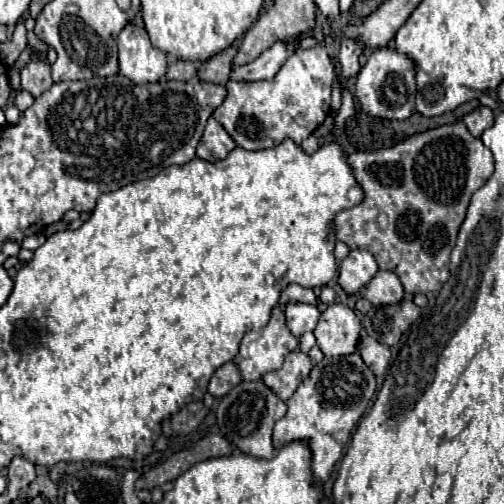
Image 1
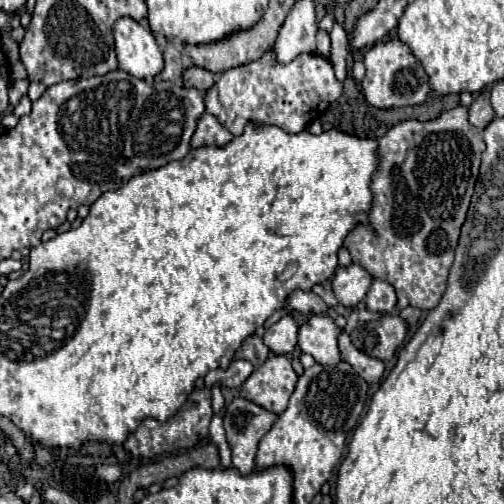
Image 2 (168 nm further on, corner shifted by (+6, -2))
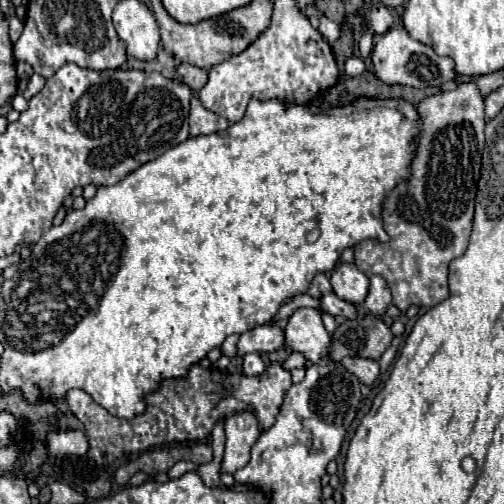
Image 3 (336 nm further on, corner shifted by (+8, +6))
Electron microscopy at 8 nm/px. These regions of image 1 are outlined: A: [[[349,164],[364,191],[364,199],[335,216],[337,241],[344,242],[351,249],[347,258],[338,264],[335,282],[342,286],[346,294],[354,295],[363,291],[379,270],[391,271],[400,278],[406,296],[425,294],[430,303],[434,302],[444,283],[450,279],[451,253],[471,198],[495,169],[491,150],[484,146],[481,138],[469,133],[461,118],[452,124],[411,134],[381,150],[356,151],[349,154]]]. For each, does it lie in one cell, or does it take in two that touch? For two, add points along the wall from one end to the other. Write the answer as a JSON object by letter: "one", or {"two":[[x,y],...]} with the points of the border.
{"A":{"two":[[351,250],[357,248],[365,249],[374,258],[379,269]]}}

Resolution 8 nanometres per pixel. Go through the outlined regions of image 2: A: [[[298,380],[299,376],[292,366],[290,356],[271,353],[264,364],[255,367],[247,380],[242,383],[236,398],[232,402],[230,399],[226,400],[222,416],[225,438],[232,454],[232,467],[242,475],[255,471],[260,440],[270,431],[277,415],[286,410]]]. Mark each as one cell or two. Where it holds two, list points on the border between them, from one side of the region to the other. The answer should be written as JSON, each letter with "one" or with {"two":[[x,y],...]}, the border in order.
{"A":{"two":[[239,392],[243,397],[253,400],[277,414]]}}

